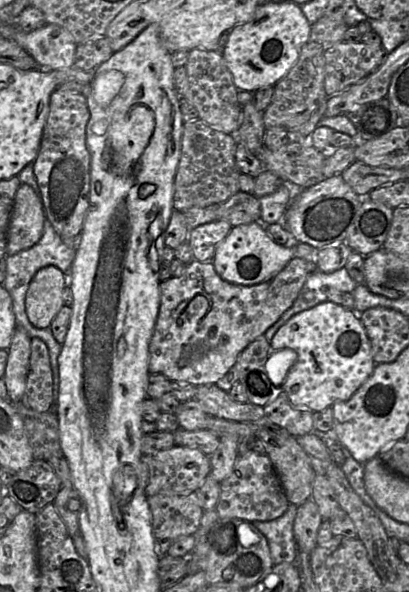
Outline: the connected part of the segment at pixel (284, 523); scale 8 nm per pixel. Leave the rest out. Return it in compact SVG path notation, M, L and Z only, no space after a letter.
M290 504L281 517L271 521L255 521L253 523L266 537L274 564L296 564L298 560L298 548L293 529L297 509L296 505Z

